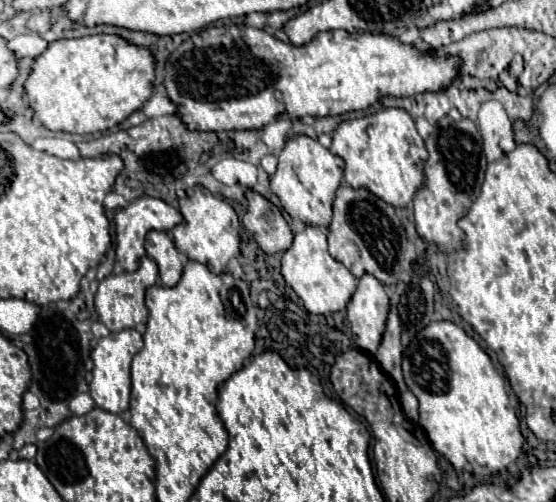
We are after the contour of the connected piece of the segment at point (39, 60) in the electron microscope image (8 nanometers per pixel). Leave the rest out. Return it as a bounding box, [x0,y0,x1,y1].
[24,35,154,133]

